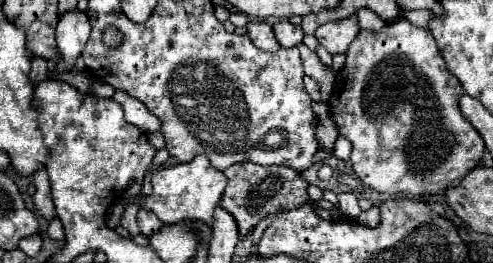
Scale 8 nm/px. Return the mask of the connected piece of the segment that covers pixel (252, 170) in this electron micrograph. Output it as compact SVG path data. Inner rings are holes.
M245 162L229 166L223 174L227 176L227 188L223 192L221 206L235 218L241 238L247 236L269 214L301 208L309 202L309 182L303 180L301 174L289 166L259 166Z

